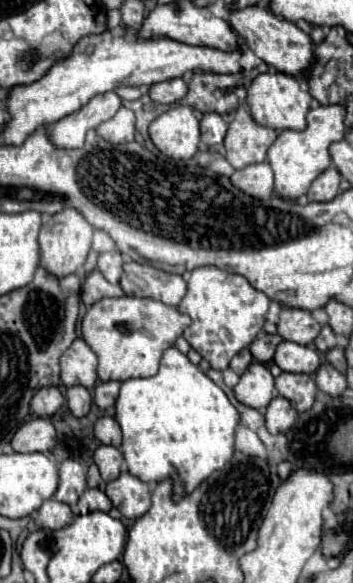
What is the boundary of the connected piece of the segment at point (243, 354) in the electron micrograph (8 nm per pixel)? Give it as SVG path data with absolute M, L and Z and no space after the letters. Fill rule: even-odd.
M243 348L243 350L241 350L241 352L231 360L231 364L229 364L229 366L231 366L231 370L233 370L233 372L241 374L241 372L251 364L251 360L253 360L253 358L251 358L251 352L249 352L247 348Z

